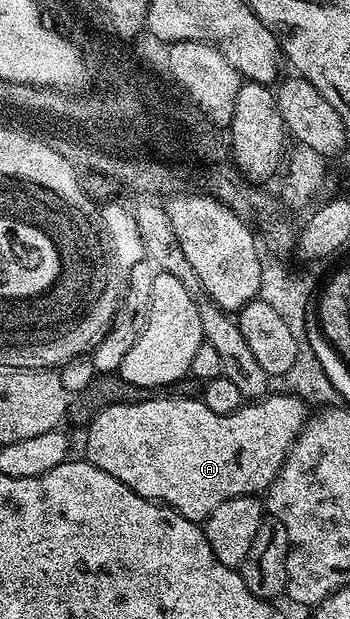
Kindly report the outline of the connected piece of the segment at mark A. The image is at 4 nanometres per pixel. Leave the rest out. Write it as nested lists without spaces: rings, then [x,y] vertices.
[[[267,394],[236,409],[235,412],[227,416],[208,410],[208,406],[204,406],[204,402],[200,398],[196,400],[159,398],[157,400],[149,400],[148,402],[140,402],[139,404],[108,406],[100,414],[96,414],[94,421],[85,429],[86,452],[84,452],[84,456],[90,463],[95,464],[100,470],[104,470],[104,474],[112,474],[112,478],[124,482],[124,486],[132,489],[137,496],[143,496],[145,500],[161,502],[167,508],[175,508],[180,515],[189,520],[204,522],[212,514],[212,510],[216,510],[216,506],[220,506],[220,502],[228,502],[237,496],[253,496],[265,493],[273,485],[274,481],[278,479],[278,472],[286,460],[286,455],[290,453],[291,446],[294,445],[294,441],[302,433],[302,428],[308,419],[308,411],[306,412],[308,404],[305,399],[296,395],[279,395]]]

